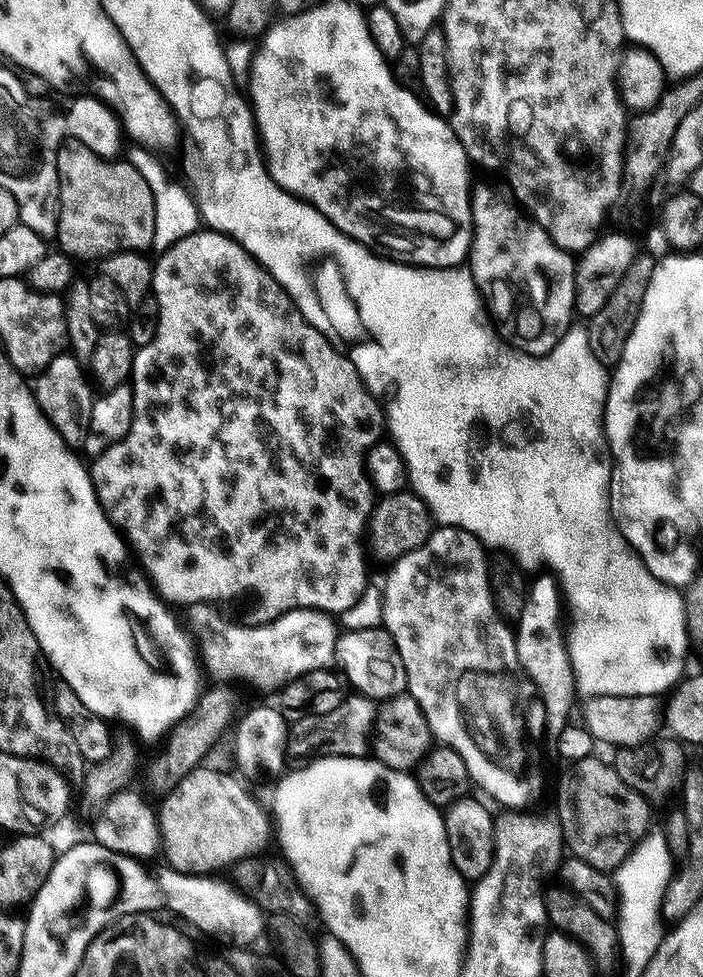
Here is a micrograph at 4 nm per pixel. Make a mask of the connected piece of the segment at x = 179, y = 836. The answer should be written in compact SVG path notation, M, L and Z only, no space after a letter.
M201 766L194 769L190 774L186 774L186 778L179 780L171 790L163 797L164 800L158 805L158 823L160 826L160 838L162 841L162 856L165 856L167 867L173 868L176 872L187 872L189 876L202 876L205 874L216 874L219 868L224 870L231 869L233 864L236 864L239 860L247 860L260 854L260 851L268 844L268 836L270 840L270 816L264 808L231 776L228 772L219 772L216 768L207 768L207 766Z

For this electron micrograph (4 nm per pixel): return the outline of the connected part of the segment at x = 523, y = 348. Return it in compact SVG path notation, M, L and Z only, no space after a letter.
M492 184L471 189L472 276L499 331L521 352L541 356L554 350L573 327L576 260L573 253L560 248L544 227L504 192Z

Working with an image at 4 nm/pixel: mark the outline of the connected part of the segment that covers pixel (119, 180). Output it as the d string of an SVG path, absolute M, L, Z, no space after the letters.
M68 138L58 152L58 172L60 178L60 217L55 239L60 240L59 251L80 260L99 262L115 252L147 253L152 247L155 228L155 202L150 187L138 174L138 170L124 158L109 158L94 154L90 146Z

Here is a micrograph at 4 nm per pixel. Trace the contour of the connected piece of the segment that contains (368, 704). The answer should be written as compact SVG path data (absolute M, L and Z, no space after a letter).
M359 694L345 695L342 703L330 714L301 716L291 721L288 729L287 755L296 762L308 762L322 756L362 756L370 752L372 723L376 721L377 701Z

